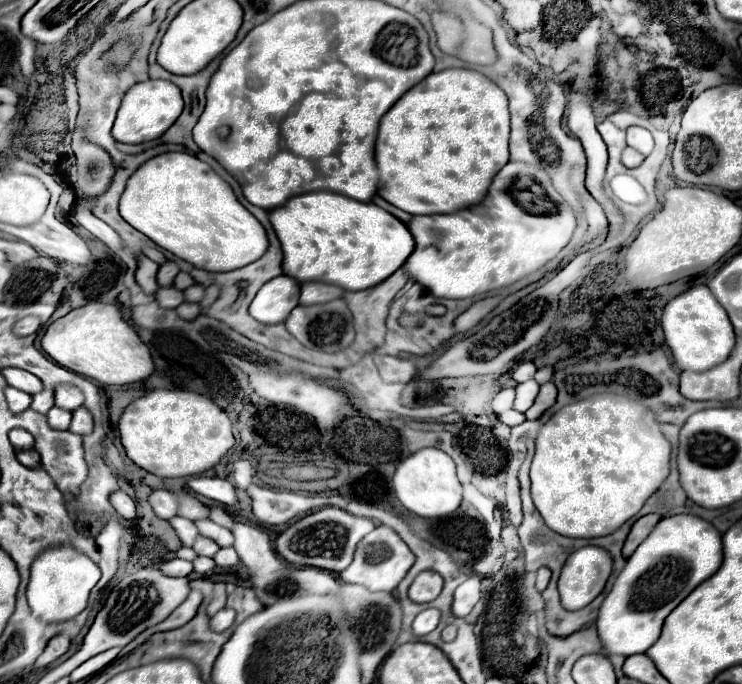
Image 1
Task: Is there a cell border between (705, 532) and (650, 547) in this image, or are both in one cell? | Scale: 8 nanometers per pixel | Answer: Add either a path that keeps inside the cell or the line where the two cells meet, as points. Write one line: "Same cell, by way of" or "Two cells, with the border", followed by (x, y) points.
Same cell, by way of (697, 538)

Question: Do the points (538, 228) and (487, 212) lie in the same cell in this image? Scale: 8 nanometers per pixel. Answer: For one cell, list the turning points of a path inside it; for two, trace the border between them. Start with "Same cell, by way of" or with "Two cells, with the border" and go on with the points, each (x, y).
Same cell, by way of (491, 211)

